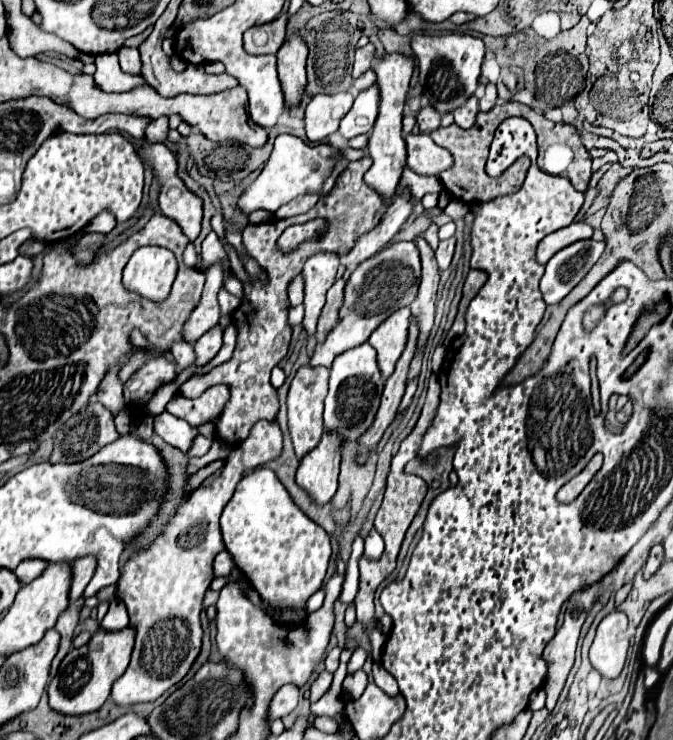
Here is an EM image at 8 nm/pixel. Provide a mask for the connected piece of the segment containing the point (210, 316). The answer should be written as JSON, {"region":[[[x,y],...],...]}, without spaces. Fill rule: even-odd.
{"region":[[[211,266],[205,272],[205,290],[203,296],[199,300],[199,304],[195,306],[195,310],[191,312],[191,316],[185,322],[183,328],[183,340],[193,344],[197,338],[201,338],[201,334],[205,334],[211,326],[215,326],[219,322],[219,302],[217,302],[217,292],[221,288],[221,280],[223,280],[223,270],[219,266]]]}

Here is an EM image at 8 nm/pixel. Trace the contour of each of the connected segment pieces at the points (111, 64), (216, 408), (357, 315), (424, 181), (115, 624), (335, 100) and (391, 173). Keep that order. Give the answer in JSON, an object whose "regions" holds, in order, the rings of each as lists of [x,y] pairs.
{"regions":[[[[107,52],[107,54],[99,54],[95,58],[95,84],[99,90],[103,92],[123,92],[123,90],[129,90],[133,86],[139,86],[143,84],[143,78],[141,76],[131,76],[131,74],[125,74],[121,68],[119,68],[119,60],[117,60],[117,54],[115,52]]],[[[215,386],[195,400],[187,400],[181,394],[175,394],[173,400],[167,404],[167,412],[171,412],[177,418],[187,420],[191,426],[201,426],[209,422],[213,416],[217,416],[223,410],[223,404],[227,400],[229,400],[227,388]]],[[[395,242],[383,248],[379,254],[371,256],[369,260],[361,262],[353,270],[349,282],[345,284],[345,300],[339,308],[337,324],[327,334],[325,342],[315,346],[309,366],[331,368],[331,362],[335,356],[367,342],[367,336],[371,336],[371,332],[383,320],[387,320],[387,316],[391,316],[395,308],[409,306],[411,300],[415,300],[415,292],[419,288],[419,276],[421,276],[419,250],[411,242]]],[[[405,168],[405,172],[403,172],[403,186],[407,186],[409,192],[415,192],[415,196],[411,196],[413,202],[421,200],[427,192],[439,194],[443,190],[443,184],[437,176],[421,176],[421,174],[415,174],[409,168]]],[[[113,600],[109,606],[109,612],[105,614],[105,618],[99,622],[99,628],[105,632],[119,632],[129,624],[129,616],[127,616],[127,608],[125,604],[121,604],[119,600]]],[[[339,92],[331,96],[313,96],[305,108],[305,132],[309,142],[321,142],[337,132],[341,118],[351,110],[355,94]]],[[[387,54],[385,58],[379,58],[373,64],[375,72],[375,84],[379,86],[379,116],[375,120],[373,130],[369,132],[369,156],[373,158],[373,166],[365,174],[365,182],[375,188],[385,198],[395,196],[395,188],[399,184],[401,172],[405,168],[405,148],[403,148],[403,134],[401,134],[401,118],[403,118],[403,106],[405,96],[409,90],[409,80],[413,74],[415,60],[405,54]]]]}

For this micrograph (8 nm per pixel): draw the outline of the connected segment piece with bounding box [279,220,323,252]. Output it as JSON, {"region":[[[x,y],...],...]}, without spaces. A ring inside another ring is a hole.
{"region":[[[311,220],[301,226],[291,226],[281,234],[279,248],[283,248],[283,252],[291,252],[291,248],[297,248],[303,240],[317,236],[321,230],[323,230],[323,220]]]}

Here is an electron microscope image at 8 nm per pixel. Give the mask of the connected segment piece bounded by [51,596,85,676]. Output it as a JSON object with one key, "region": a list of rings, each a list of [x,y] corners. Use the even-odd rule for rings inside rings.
{"region":[[[81,596],[79,600],[71,602],[71,604],[67,606],[67,610],[65,610],[65,612],[59,616],[59,620],[57,620],[55,630],[61,634],[61,642],[59,642],[59,650],[57,650],[57,656],[55,656],[53,666],[51,666],[51,676],[55,676],[55,672],[57,672],[59,664],[61,664],[61,660],[63,660],[63,658],[65,658],[65,654],[71,650],[73,630],[75,630],[75,626],[79,624],[79,614],[81,614],[83,602],[85,602],[85,598],[83,598],[83,596]]]}

